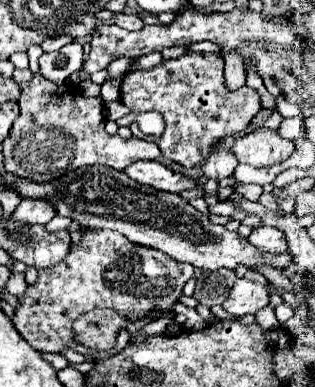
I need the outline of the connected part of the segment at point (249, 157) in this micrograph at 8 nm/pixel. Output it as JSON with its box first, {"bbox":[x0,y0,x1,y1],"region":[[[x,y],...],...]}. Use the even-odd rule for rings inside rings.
{"bbox":[233,128,295,168],"region":[[[257,128],[235,140],[233,152],[239,164],[251,164],[255,168],[267,168],[287,160],[295,146],[291,140],[281,138],[275,130]]]}

